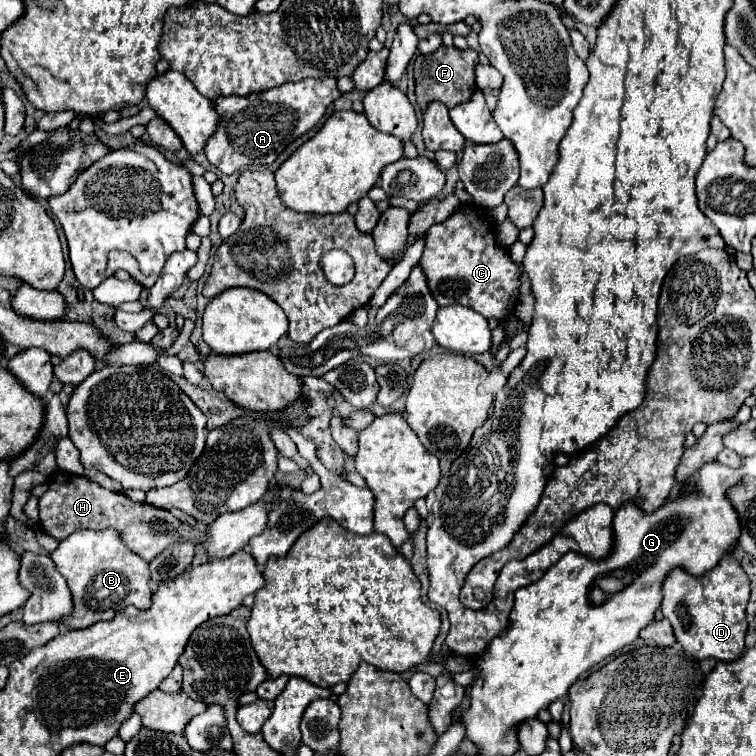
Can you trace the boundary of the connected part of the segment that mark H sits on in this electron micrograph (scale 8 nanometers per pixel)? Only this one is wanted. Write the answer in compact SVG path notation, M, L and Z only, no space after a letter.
M58 474L58 480L50 480L50 488L40 498L40 526L42 530L62 542L74 530L108 530L114 528L120 534L120 540L142 560L152 562L174 538L190 538L198 544L202 530L190 528L168 510L158 510L150 504L138 504L126 498L124 494L110 492L98 484L86 480L84 476Z

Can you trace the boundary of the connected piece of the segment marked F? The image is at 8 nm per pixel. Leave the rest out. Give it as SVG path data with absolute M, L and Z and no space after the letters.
M440 46L434 54L418 56L414 64L414 78L416 78L416 100L418 106L424 110L430 102L440 100L448 108L454 108L462 104L464 100L470 100L476 84L474 84L474 66L478 62L478 54L474 50L458 50L458 48L446 48Z

